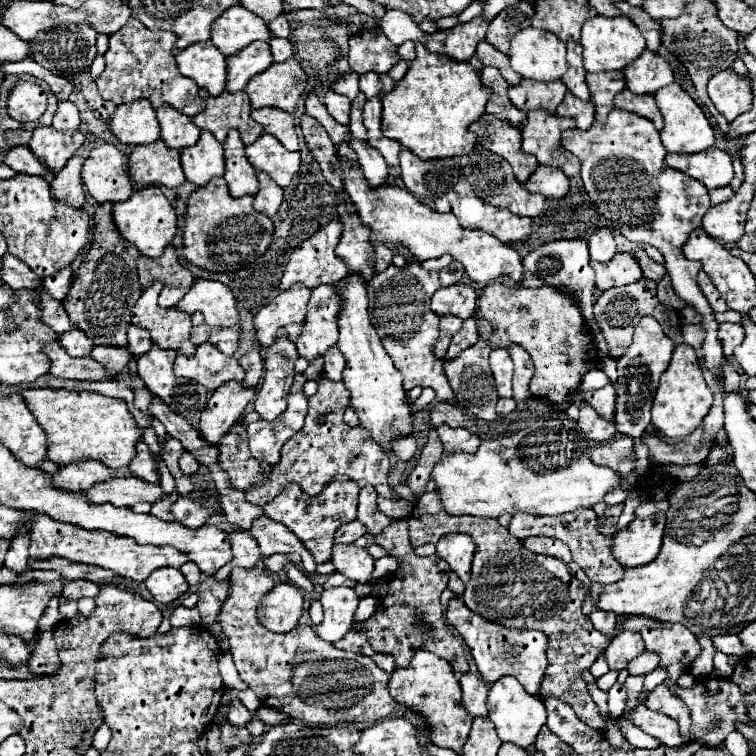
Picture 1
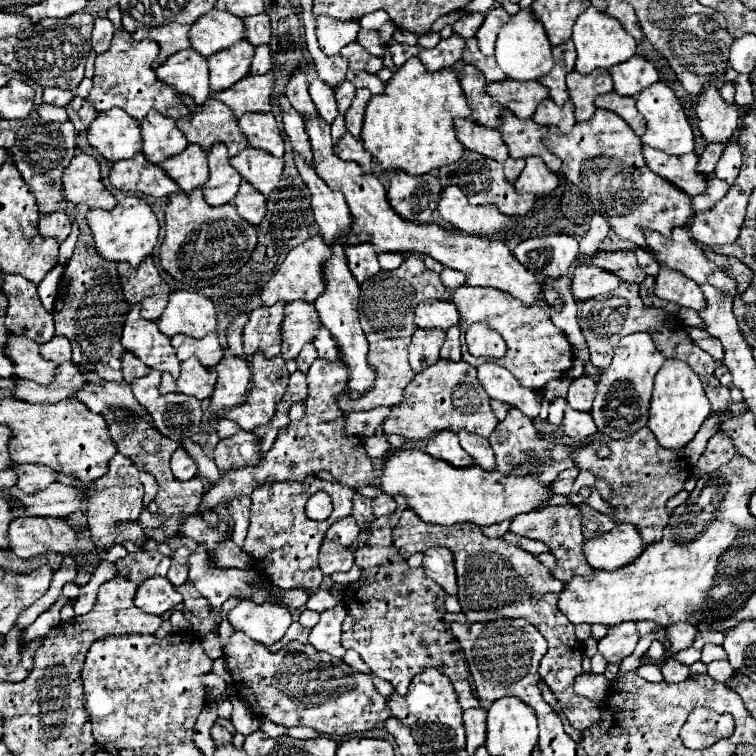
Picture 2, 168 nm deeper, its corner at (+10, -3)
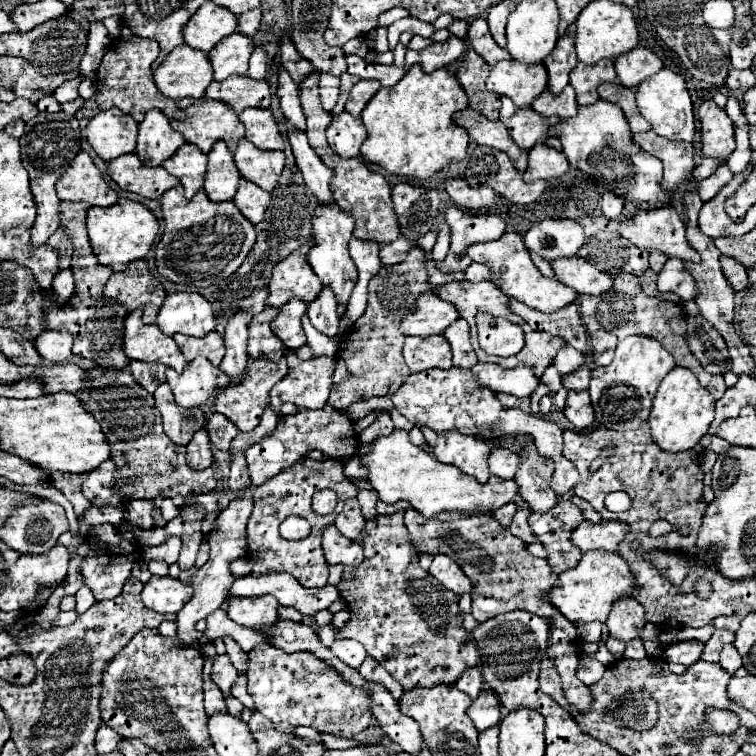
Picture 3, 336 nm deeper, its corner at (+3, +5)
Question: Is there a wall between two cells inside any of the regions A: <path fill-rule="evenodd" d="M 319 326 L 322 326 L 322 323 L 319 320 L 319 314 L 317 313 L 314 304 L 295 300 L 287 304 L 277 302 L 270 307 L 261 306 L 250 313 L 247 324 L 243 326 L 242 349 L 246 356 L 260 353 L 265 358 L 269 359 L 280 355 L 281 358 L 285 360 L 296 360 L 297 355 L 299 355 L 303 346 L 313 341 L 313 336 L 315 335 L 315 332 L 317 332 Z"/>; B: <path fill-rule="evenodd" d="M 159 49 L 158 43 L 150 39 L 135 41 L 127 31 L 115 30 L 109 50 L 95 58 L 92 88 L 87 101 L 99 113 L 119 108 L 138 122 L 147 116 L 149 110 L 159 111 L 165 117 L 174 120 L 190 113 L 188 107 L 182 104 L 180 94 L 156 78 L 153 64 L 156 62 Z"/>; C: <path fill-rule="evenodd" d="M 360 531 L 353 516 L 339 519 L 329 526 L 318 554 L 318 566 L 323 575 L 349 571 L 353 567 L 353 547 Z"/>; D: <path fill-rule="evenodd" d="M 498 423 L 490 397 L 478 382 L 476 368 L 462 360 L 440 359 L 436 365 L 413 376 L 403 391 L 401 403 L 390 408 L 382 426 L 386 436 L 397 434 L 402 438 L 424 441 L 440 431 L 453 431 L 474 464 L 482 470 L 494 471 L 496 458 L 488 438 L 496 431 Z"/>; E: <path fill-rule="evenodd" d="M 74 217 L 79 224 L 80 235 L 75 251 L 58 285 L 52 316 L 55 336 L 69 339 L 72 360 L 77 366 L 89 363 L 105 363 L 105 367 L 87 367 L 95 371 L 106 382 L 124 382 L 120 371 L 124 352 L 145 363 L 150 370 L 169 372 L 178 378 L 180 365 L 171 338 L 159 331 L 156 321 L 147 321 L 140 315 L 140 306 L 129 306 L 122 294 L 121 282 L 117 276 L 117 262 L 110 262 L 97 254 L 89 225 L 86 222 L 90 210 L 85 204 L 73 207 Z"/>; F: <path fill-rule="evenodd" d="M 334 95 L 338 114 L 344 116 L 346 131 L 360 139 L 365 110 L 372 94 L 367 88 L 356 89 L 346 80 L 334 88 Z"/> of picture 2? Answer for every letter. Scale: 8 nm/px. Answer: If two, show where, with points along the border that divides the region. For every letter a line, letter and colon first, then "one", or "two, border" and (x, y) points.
A: two, border (286, 304), (283, 308), (280, 322), (280, 354)
B: one
C: two, border (326, 538), (328, 537), (352, 548)
D: two, border (458, 434), (462, 430), (466, 433), (474, 433), (487, 438)
E: two, border (130, 306), (125, 316), (120, 336), (120, 343), (125, 351)
F: two, border (356, 89), (350, 103), (344, 116)

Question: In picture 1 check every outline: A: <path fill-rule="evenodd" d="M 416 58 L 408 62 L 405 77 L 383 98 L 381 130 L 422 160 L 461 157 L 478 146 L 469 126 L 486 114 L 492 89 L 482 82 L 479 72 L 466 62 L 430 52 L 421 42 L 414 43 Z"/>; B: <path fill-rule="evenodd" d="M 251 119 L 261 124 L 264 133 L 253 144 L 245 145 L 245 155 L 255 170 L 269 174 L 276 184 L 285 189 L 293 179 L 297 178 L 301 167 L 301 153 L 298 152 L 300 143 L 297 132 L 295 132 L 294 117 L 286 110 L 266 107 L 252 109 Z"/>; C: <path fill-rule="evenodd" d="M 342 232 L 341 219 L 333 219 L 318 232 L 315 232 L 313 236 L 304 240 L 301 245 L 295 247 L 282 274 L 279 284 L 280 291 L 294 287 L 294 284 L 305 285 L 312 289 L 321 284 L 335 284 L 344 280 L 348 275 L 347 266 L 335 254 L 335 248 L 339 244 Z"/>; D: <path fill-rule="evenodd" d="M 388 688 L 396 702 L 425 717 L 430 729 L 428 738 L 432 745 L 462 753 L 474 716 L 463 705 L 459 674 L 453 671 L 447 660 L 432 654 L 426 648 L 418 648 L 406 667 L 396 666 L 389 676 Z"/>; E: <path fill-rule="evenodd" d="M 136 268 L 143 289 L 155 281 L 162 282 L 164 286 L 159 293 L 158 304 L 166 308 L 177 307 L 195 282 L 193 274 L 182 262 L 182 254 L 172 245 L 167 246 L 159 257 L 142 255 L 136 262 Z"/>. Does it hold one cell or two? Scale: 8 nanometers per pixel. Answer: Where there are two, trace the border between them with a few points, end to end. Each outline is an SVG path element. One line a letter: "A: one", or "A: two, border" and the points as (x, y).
A: one
B: two, border (264, 133), (271, 133), (289, 150), (297, 151)
C: one
D: one
E: one

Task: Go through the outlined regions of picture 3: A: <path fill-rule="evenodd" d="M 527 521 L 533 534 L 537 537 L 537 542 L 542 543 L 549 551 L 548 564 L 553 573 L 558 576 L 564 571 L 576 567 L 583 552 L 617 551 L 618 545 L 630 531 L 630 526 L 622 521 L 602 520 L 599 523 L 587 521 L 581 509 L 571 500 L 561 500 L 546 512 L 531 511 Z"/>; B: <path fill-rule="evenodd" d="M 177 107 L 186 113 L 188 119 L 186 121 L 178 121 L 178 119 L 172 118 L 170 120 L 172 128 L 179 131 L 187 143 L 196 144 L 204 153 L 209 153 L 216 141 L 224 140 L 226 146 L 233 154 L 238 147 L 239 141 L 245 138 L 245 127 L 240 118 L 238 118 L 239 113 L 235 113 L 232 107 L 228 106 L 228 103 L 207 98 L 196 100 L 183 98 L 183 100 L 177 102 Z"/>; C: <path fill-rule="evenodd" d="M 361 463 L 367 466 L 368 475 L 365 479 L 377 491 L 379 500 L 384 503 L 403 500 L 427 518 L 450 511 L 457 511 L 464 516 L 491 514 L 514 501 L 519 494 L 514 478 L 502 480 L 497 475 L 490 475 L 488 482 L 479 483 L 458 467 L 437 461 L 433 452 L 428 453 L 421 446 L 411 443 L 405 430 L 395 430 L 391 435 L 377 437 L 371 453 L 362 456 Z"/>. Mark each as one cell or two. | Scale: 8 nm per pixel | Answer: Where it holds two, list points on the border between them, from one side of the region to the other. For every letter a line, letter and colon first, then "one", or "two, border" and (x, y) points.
A: two, border (586, 520), (583, 520), (571, 532), (571, 541), (582, 552)
B: one
C: one

